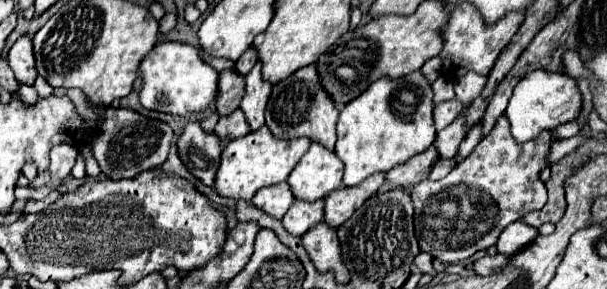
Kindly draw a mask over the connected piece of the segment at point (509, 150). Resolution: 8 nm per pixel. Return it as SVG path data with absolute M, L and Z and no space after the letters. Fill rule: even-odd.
M502 115L490 135L444 179L418 183L410 197L414 203L414 227L420 251L444 263L458 263L476 251L492 247L502 229L524 213L542 209L546 205L546 187L538 173L548 167L546 155L550 145L550 133L540 133L526 143L516 143L510 135L508 119Z

